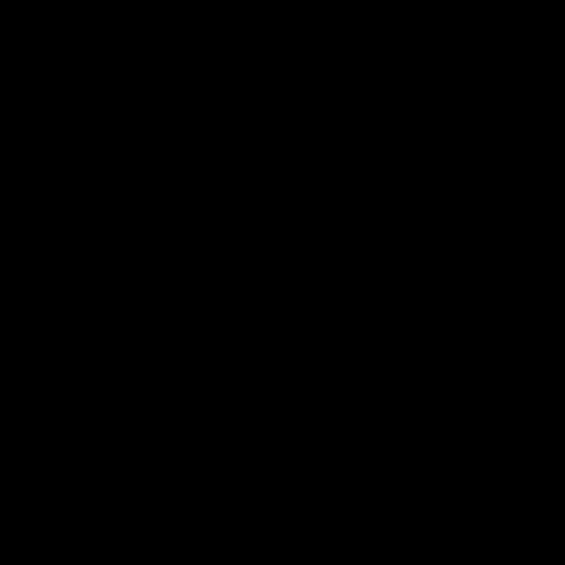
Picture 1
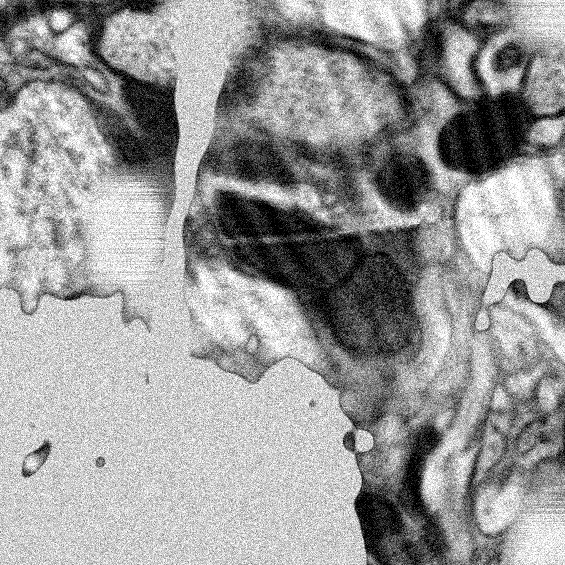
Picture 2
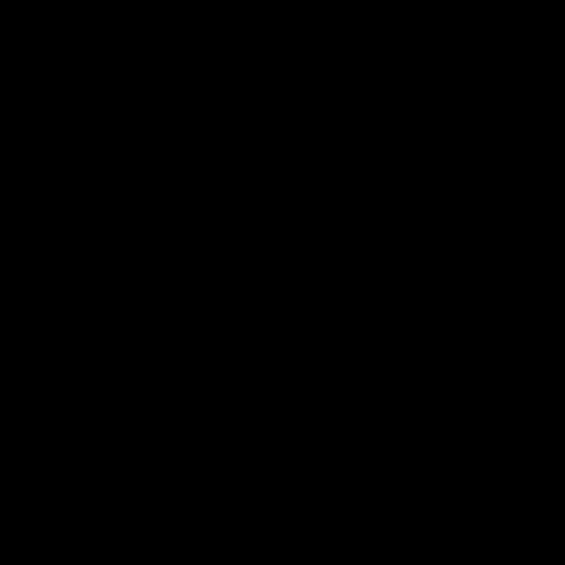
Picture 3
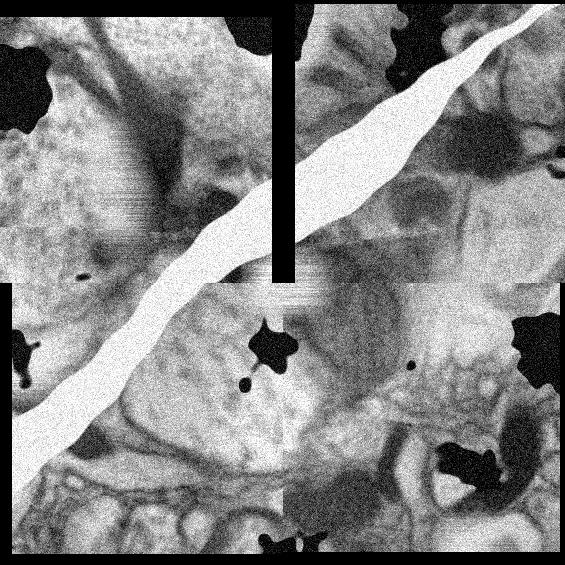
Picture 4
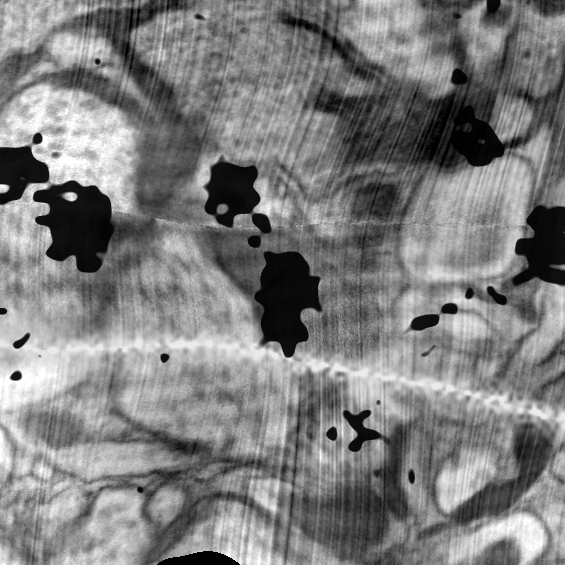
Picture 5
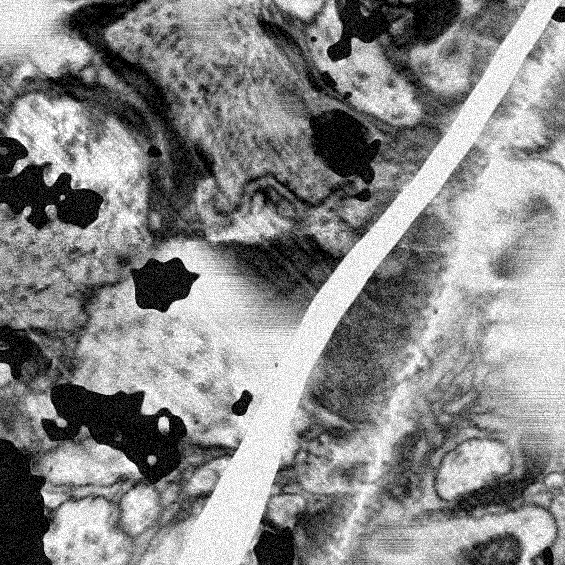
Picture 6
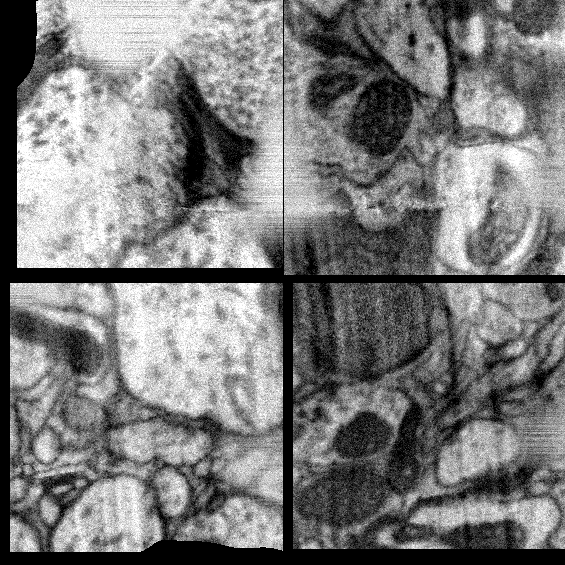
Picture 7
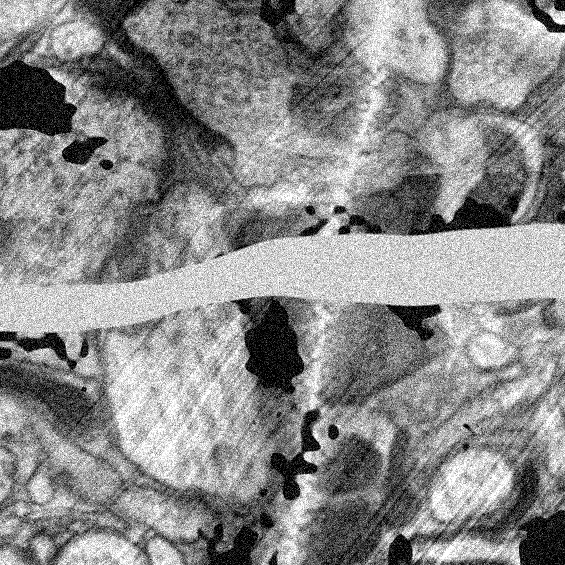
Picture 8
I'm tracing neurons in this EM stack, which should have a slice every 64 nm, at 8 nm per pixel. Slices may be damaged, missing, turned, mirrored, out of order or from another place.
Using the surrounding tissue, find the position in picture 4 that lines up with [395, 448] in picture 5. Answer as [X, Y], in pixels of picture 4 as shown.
[396, 446]

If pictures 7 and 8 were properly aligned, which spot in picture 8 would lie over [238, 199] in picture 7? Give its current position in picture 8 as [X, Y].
[209, 194]

